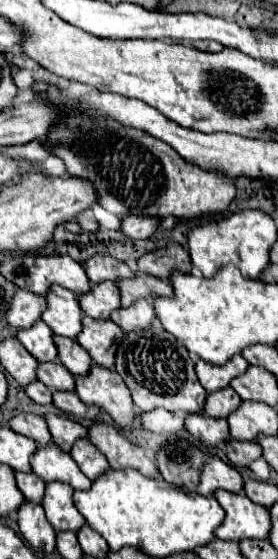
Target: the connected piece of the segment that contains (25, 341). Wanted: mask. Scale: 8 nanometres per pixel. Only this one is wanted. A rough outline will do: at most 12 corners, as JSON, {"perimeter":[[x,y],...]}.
{"perimeter":[[44,321],[18,331],[18,341],[38,359],[56,361],[54,333]]}

